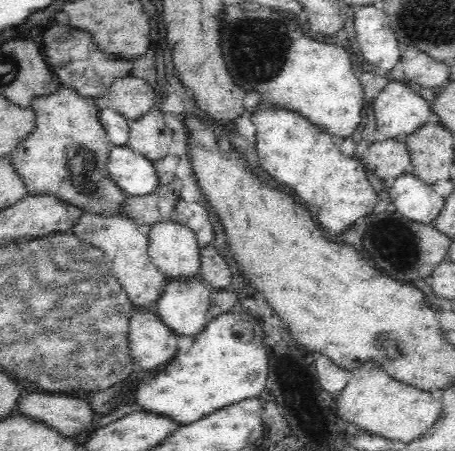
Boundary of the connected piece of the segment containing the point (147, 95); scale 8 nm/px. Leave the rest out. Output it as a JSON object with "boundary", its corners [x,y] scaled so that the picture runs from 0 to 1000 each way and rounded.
{"boundary":[[[288,166],[253,177],[220,231],[253,244],[279,268],[301,268],[338,242],[336,220],[336,195],[312,173]]]}

